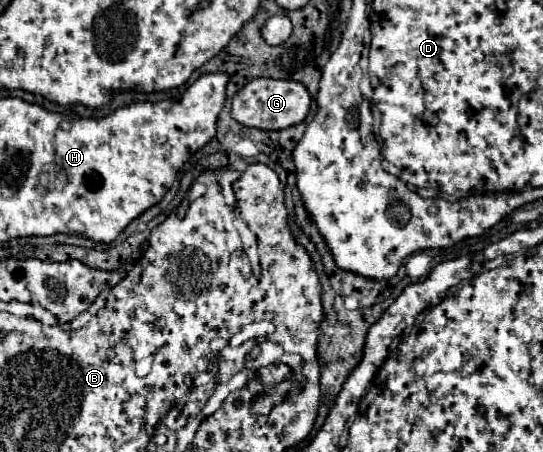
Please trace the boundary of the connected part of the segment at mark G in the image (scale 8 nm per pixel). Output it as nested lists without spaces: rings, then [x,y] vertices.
[[[254,78],[232,98],[232,116],[244,126],[260,130],[282,130],[300,124],[310,110],[308,90],[294,80],[274,80],[274,78]]]

